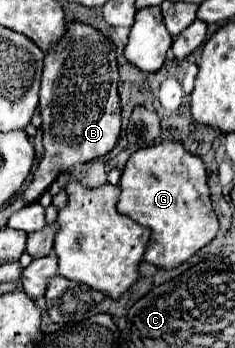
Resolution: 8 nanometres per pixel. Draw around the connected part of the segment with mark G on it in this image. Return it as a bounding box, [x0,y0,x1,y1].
[118,142,218,270]

